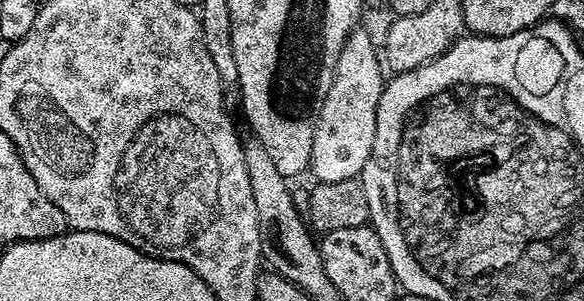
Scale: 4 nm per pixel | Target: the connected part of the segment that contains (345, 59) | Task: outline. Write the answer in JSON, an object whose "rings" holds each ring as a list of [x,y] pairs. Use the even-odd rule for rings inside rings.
{"rings":[[[363,29],[351,31],[344,41],[344,49],[340,49],[340,57],[336,61],[334,80],[322,102],[318,114],[318,124],[314,130],[312,141],[312,157],[308,168],[309,174],[319,183],[328,181],[344,181],[361,176],[364,165],[372,153],[372,141],[376,137],[376,113],[380,105],[380,97],[384,86],[382,71],[384,63],[380,58],[380,51],[374,48],[374,39]]]}

